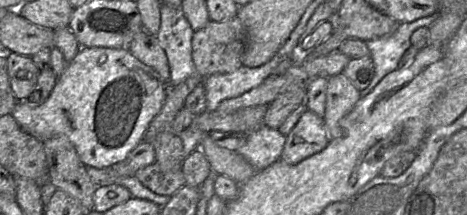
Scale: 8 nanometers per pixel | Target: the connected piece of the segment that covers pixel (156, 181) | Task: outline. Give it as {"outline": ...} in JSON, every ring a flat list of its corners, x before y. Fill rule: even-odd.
{"outline":[[156,162,137,170,134,176,144,186,160,195,172,196,185,185,181,168,163,171]]}

